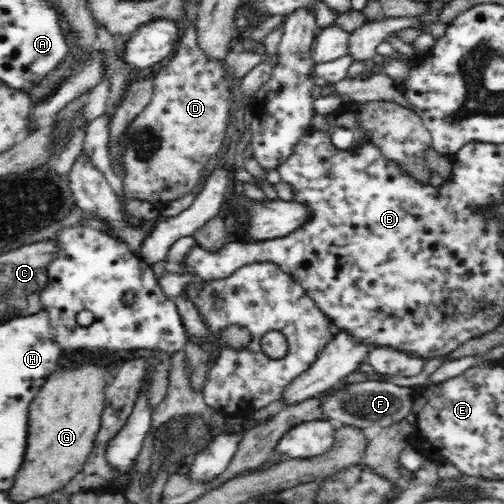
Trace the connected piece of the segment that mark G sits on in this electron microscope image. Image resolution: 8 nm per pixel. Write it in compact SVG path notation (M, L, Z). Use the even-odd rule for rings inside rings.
M72 362L70 366L57 368L46 379L38 395L29 406L28 438L26 440L26 452L21 470L14 478L14 486L10 490L10 498L22 503L32 497L47 497L61 488L78 474L90 452L94 448L98 432L101 430L102 416L105 414L107 398L104 398L104 390L108 387L110 368L100 366L98 362Z

